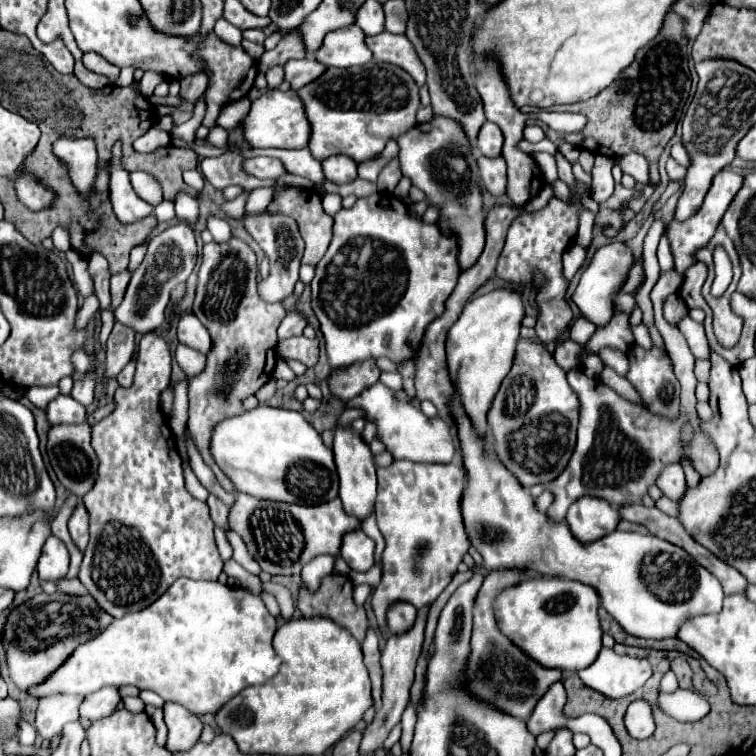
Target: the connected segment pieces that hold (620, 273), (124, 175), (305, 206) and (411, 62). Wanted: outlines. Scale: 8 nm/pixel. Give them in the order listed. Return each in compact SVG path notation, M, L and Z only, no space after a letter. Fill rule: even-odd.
M608 243L604 247L600 247L590 265L586 267L586 271L582 273L582 279L572 295L572 301L578 305L578 309L582 311L584 317L588 317L596 327L602 327L606 325L610 319L612 319L612 303L614 303L614 295L620 293L622 285L626 283L628 279L628 271L632 269L632 265L636 263L634 255L632 255L632 249L626 247L624 243Z
M114 143L112 147L112 159L110 159L110 203L114 207L114 213L122 225L136 223L148 215L152 215L152 207L142 201L132 185L130 185L130 175L126 169L122 169L122 143Z
M282 189L274 203L270 203L268 211L282 211L284 215L290 215L298 221L302 239L306 243L302 263L316 265L332 239L332 217L328 217L322 209L320 195L312 189Z
M384 31L380 35L368 37L366 43L378 61L404 67L404 71L408 71L418 85L426 83L426 69L406 35L394 35Z

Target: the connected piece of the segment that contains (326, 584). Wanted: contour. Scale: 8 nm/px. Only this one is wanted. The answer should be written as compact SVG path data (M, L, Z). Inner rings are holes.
M346 575L324 577L320 589L310 593L304 585L300 587L298 609L304 617L326 617L336 625L344 627L358 643L364 641L368 631L368 621L364 607L358 607L352 599L352 581Z

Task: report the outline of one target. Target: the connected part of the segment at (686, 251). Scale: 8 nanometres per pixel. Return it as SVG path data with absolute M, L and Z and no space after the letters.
M722 169L722 171L714 177L712 187L708 189L706 199L704 199L704 205L700 207L700 211L698 211L696 215L692 215L692 217L690 217L688 221L684 221L684 223L676 223L676 221L670 221L670 223L668 223L668 239L670 239L670 243L672 243L674 263L676 263L676 271L678 271L680 275L684 275L684 271L694 263L694 257L692 257L692 255L696 253L696 249L704 247L704 245L712 239L712 235L714 235L718 223L720 223L722 217L724 217L724 211L728 209L728 205L732 203L734 195L738 193L740 187L742 187L742 177L740 177L738 173L734 173L734 171L730 171L730 169Z

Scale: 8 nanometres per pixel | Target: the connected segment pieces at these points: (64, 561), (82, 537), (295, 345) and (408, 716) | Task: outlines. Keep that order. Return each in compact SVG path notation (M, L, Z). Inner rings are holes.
M50 537L42 549L40 561L38 561L38 575L46 581L58 581L68 573L70 555L66 545L58 537Z
M82 503L72 513L72 517L68 521L68 531L70 531L74 545L84 553L84 549L88 545L88 511Z
M304 335L282 339L278 343L278 353L280 353L280 359L296 359L306 367L314 367L320 355L320 341L316 337L308 339Z
M409 701L401 719L402 734L400 738L400 744L402 752L406 755L410 753L416 720L416 707L412 706L411 702Z

